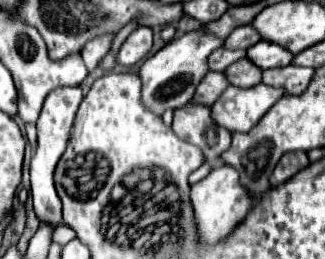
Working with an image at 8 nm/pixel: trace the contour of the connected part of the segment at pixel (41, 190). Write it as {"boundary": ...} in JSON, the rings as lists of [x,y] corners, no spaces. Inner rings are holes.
{"boundary":[[[79,86],[57,88],[45,98],[45,104],[43,104],[39,120],[37,120],[37,150],[35,150],[33,160],[31,160],[31,198],[33,198],[33,208],[35,208],[37,218],[41,222],[49,222],[51,226],[63,224],[61,200],[55,192],[53,172],[55,172],[55,166],[57,166],[61,154],[65,152],[69,130],[73,126],[75,112],[77,112],[81,100],[83,100],[83,92]]]}

